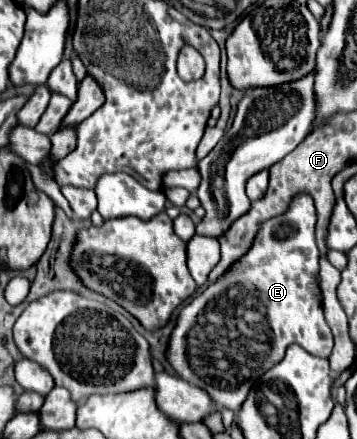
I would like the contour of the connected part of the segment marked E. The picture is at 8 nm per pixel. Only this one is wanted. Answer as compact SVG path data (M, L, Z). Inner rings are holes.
M296 195L284 215L264 221L254 239L254 245L242 259L238 259L216 283L208 285L180 311L176 327L170 335L166 359L182 379L200 389L206 389L206 393L210 393L210 399L220 409L238 411L254 381L258 381L262 373L282 361L286 347L292 343L300 345L310 355L322 359L330 357L332 331L324 319L320 293L314 285L314 275L320 269L320 255L314 241L314 225L316 211L312 197Z

